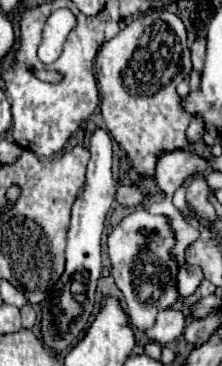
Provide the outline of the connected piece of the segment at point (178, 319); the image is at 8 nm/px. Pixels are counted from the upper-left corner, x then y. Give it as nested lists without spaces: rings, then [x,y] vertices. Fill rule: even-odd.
[[[165,309],[157,315],[157,323],[147,331],[147,337],[151,341],[167,345],[167,343],[175,341],[179,335],[183,335],[185,323],[187,323],[187,315],[183,311]]]

